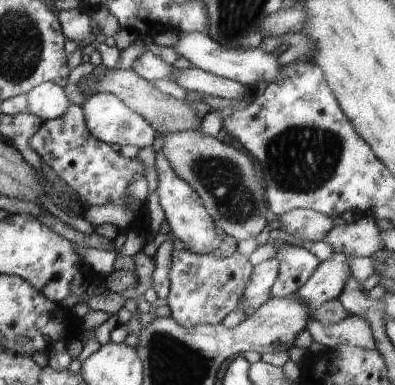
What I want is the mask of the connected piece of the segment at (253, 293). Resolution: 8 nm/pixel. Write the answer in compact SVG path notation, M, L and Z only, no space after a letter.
M275 257L254 266L249 282L242 294L242 307L244 310L255 310L271 298L271 286L278 275L279 262Z

